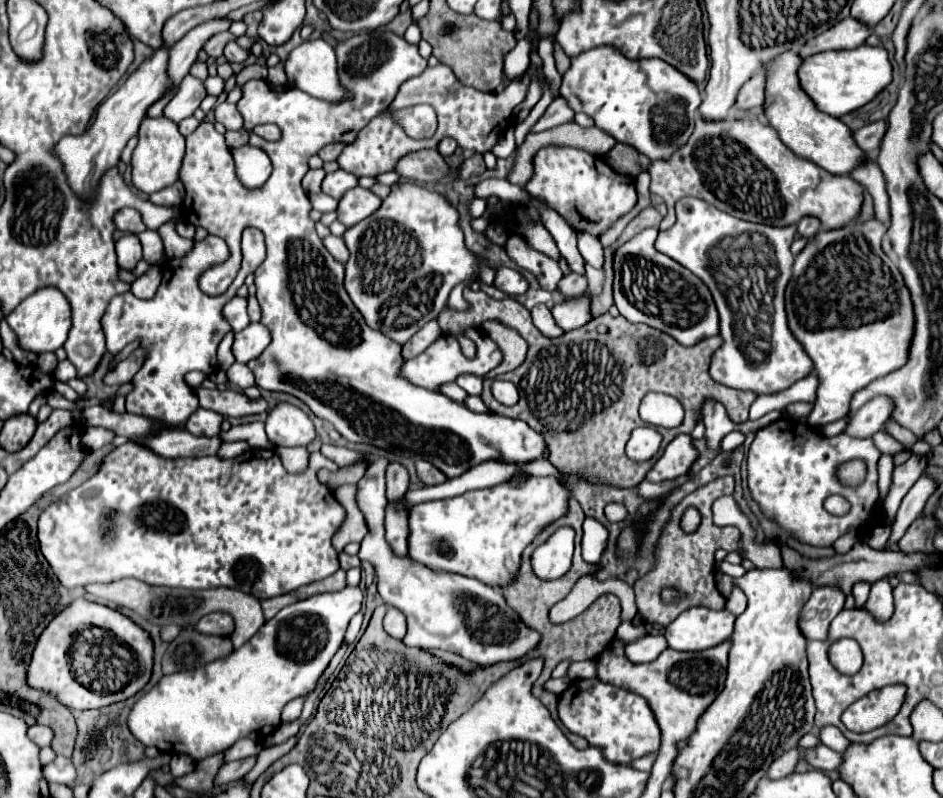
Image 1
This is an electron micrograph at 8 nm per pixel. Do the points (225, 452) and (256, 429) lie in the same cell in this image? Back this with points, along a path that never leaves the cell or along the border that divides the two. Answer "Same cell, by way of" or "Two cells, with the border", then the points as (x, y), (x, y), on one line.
Two cells, with the border (223, 441), (247, 442), (249, 444), (249, 447)

